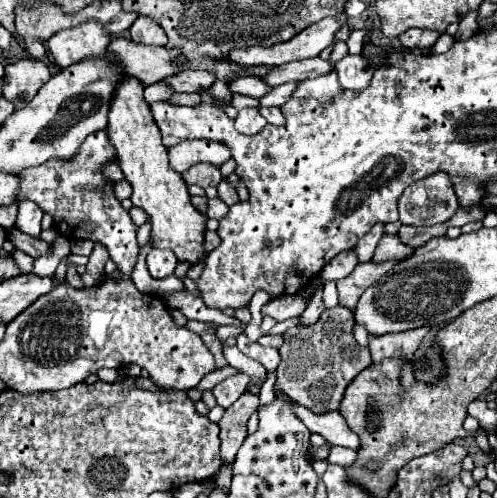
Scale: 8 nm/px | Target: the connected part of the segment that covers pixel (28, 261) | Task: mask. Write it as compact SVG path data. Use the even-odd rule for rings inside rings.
M15 250L13 258L17 263L18 267L21 269L22 273L32 273L33 268L33 258L22 251Z

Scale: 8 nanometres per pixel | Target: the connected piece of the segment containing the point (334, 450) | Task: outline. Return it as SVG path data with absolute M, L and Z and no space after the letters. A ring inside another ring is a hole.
M331 447L331 453L329 453L329 463L335 463L335 465L341 465L345 469L349 469L351 463L355 463L355 457L357 453L353 449L345 449L345 447Z

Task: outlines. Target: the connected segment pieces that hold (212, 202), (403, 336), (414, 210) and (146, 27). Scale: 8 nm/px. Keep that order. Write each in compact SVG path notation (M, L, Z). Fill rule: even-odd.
M209 199L207 201L207 217L209 219L221 219L223 213L227 213L227 205L221 199Z
M419 327L403 333L391 333L383 337L369 337L369 349L373 363L381 363L387 357L411 361L413 353L421 345L421 339L427 335L429 327Z
M433 173L409 185L399 199L399 221L403 225L437 225L451 219L459 209L447 173Z
M137 17L137 21L131 25L129 31L131 31L131 39L135 43L143 43L143 45L167 45L167 35L149 17Z

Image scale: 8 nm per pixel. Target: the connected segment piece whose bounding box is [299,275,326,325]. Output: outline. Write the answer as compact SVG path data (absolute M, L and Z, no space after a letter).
M319 275L314 277L314 281L319 285L319 289L315 292L313 299L307 305L305 311L301 315L300 325L312 325L318 321L323 311L326 310L322 298L322 285Z

